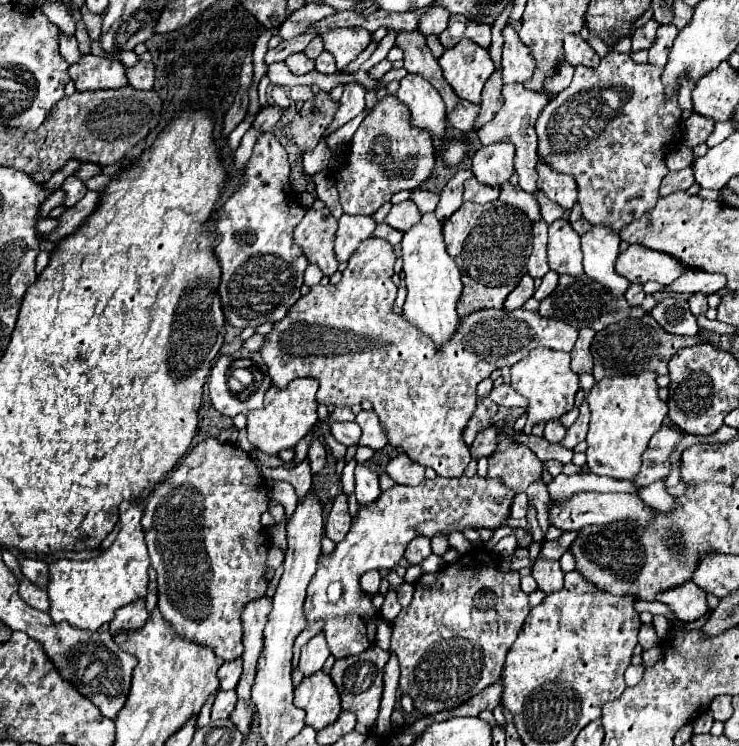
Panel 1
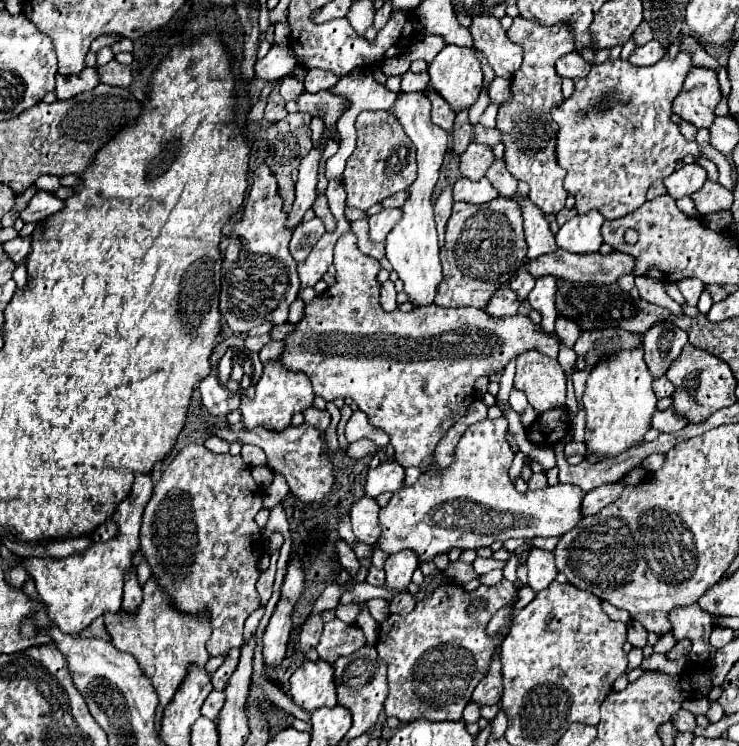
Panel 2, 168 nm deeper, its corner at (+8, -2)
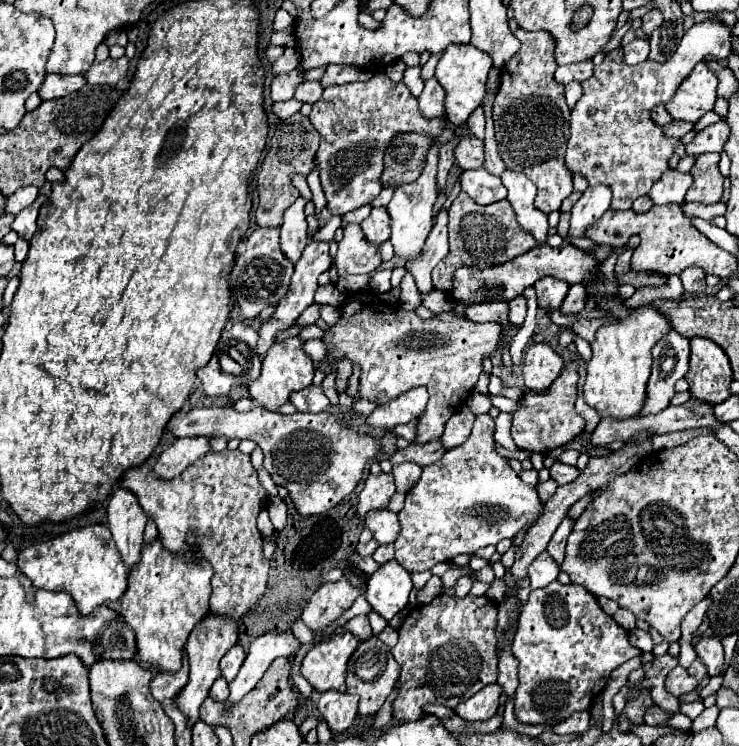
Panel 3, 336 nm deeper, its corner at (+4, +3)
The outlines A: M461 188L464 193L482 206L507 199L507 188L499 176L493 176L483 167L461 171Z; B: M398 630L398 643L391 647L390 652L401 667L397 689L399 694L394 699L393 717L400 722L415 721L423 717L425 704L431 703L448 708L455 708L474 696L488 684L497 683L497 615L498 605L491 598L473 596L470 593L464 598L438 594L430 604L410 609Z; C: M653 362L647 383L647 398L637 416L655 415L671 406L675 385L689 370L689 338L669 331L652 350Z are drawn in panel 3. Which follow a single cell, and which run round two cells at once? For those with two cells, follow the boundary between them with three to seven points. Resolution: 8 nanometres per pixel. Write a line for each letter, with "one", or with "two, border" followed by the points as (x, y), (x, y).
A: one
B: one
C: one

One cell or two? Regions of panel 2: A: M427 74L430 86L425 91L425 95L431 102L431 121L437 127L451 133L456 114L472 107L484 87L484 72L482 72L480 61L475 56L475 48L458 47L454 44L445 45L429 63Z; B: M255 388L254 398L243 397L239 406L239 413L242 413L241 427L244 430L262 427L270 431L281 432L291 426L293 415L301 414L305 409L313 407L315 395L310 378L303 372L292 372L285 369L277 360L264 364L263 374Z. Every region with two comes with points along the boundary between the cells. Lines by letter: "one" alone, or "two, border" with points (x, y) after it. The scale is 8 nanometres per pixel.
A: two, border (430, 86), (444, 99), (456, 113)
B: one

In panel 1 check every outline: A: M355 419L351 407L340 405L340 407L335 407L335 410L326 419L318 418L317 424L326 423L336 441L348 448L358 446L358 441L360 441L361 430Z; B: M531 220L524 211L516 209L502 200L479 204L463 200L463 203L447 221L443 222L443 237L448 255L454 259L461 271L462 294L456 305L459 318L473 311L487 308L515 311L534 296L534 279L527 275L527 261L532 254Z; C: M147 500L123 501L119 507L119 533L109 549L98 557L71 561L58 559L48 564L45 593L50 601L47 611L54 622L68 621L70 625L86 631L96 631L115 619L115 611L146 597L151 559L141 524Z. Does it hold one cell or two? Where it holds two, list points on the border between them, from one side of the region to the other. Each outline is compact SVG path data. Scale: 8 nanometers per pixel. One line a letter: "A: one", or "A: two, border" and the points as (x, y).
A: two, border (328, 417), (333, 420), (354, 422)
B: two, border (526, 275), (505, 297), (502, 304), (503, 308)
C: one

